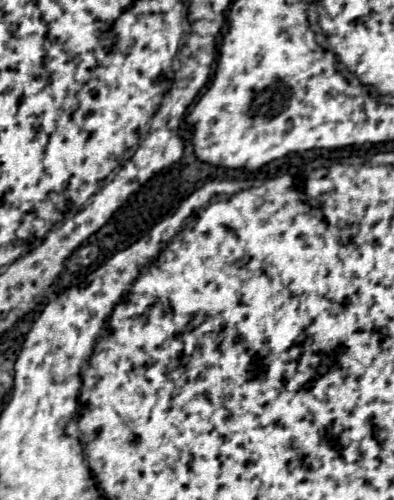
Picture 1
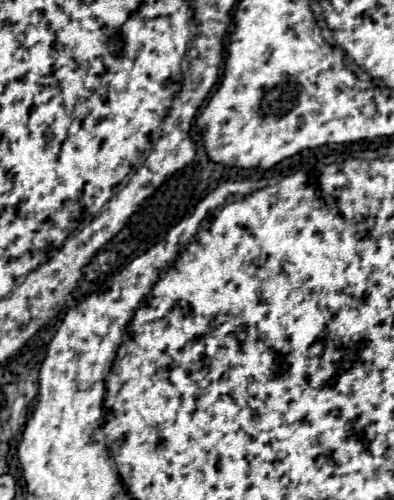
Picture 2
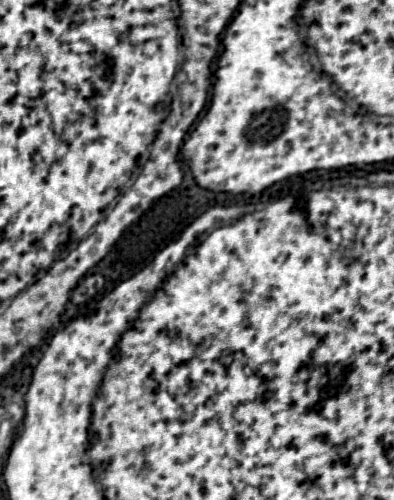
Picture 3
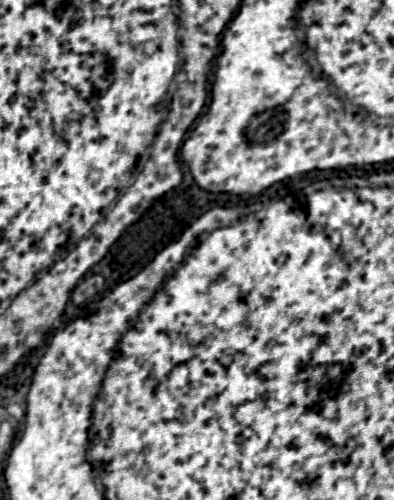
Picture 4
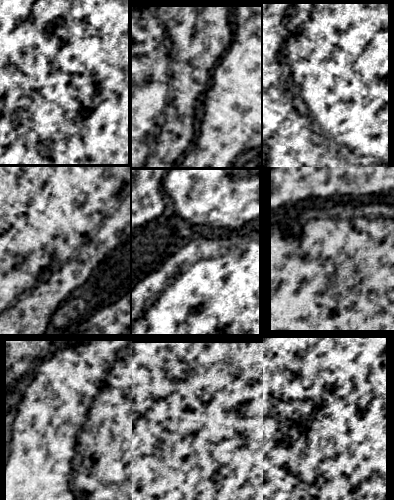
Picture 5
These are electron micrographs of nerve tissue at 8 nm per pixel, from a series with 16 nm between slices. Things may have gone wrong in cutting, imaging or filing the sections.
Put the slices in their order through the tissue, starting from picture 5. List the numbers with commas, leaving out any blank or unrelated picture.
5, 4, 3, 2, 1

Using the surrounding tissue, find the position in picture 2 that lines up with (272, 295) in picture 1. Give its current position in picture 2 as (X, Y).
(291, 292)

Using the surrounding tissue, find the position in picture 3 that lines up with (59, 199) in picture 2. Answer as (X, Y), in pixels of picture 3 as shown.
(47, 222)

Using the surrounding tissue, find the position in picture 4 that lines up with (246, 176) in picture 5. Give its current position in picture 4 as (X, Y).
(262, 143)

